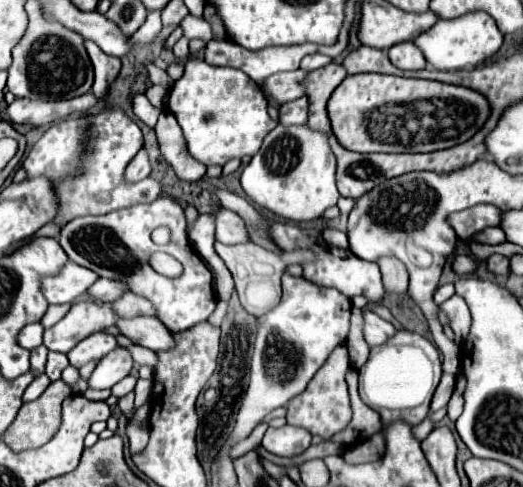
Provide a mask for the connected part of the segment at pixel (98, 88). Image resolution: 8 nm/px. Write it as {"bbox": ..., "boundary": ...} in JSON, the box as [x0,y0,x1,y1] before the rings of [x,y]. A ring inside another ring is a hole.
{"bbox":[85,41,121,99],"boundary":[[[85,41],[85,49],[91,57],[93,69],[95,69],[95,83],[93,83],[93,93],[97,99],[101,99],[107,91],[107,87],[115,81],[115,77],[119,75],[121,69],[121,61],[117,57],[109,57],[105,55],[97,43],[93,41]]]}

